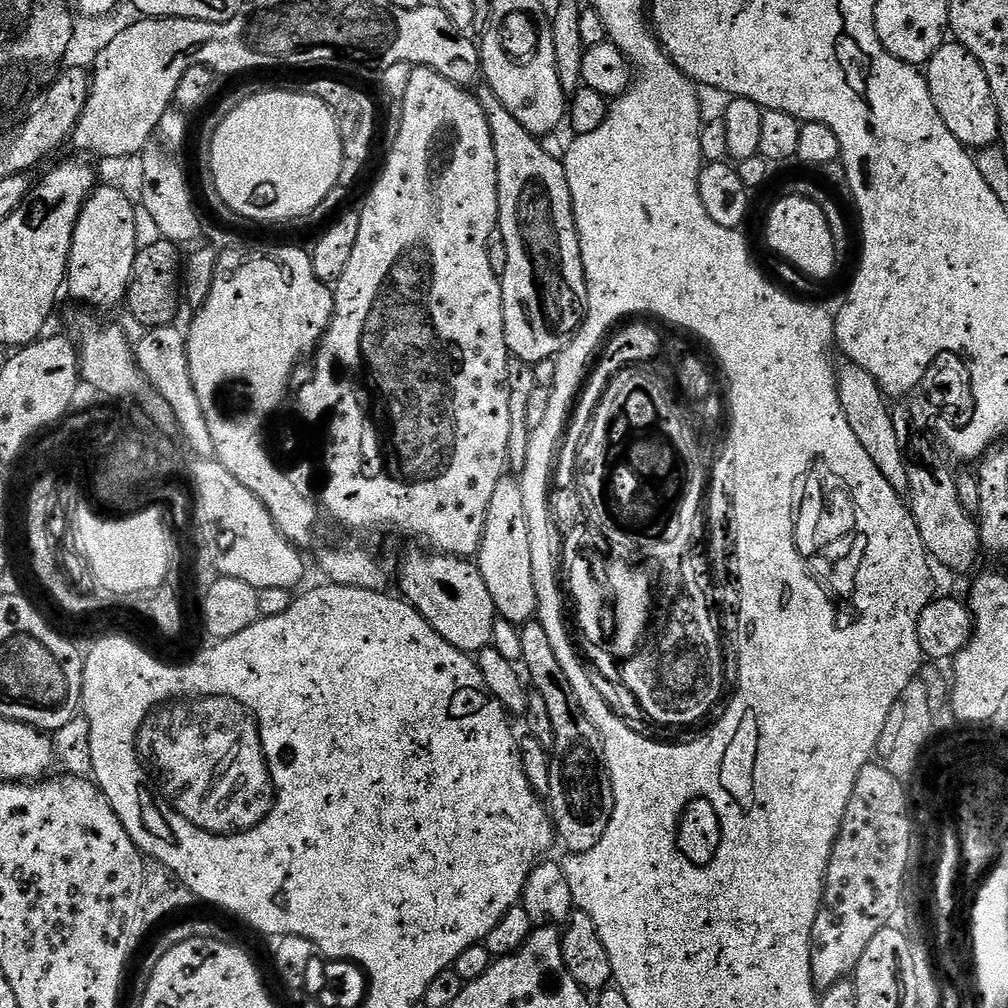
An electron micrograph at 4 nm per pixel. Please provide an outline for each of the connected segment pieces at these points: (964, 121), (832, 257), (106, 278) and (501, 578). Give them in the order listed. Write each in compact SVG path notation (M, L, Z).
M945 42L926 65L926 75L930 86L930 98L934 98L934 107L946 122L946 130L958 138L958 142L969 150L979 150L995 145L1000 138L1000 123L998 122L998 106L994 106L994 94L990 94L990 81L986 78L986 70L982 70L982 62L970 54L958 43Z
M785 194L768 212L768 225L764 228L764 236L768 244L788 264L793 264L804 276L812 280L828 280L836 272L838 261L834 250L834 234L830 234L830 222L826 222L826 214L814 203L801 196Z
M109 186L93 188L82 206L74 226L66 277L67 295L69 292L74 299L81 300L81 305L100 310L96 308L116 308L125 303L138 251L136 209L137 205L122 189Z
M505 474L494 488L494 498L486 512L486 526L480 551L474 557L480 569L482 582L494 598L499 619L523 626L536 616L538 594L534 590L534 569L530 566L530 530L526 526L526 506L522 506L522 490L519 479Z

